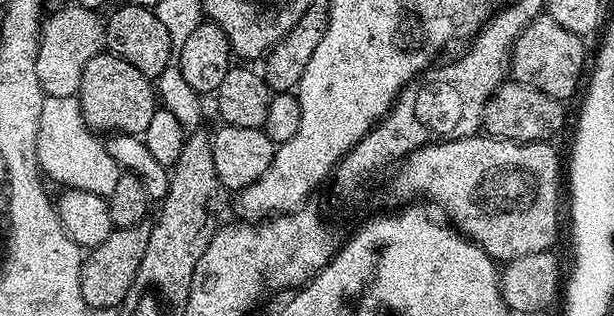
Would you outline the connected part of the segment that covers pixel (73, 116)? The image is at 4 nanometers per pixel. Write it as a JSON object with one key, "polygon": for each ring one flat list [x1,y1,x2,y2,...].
{"polygon":[[47,96,43,100,43,112,39,112,37,165,50,183,58,182,61,188,102,196,115,192,115,180,119,180,122,173,104,141,83,120,81,105,75,96]]}

